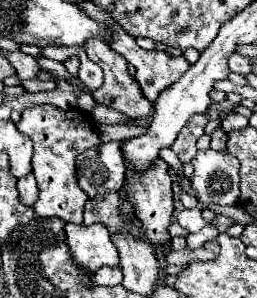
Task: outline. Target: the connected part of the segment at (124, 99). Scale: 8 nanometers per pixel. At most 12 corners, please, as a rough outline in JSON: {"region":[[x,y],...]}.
{"region":[[88,44],[104,70],[92,92],[96,104],[146,118],[150,100],[128,62],[106,44]]}

